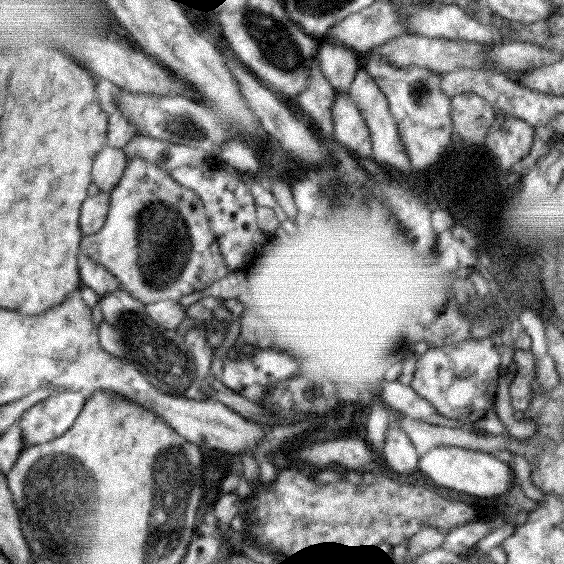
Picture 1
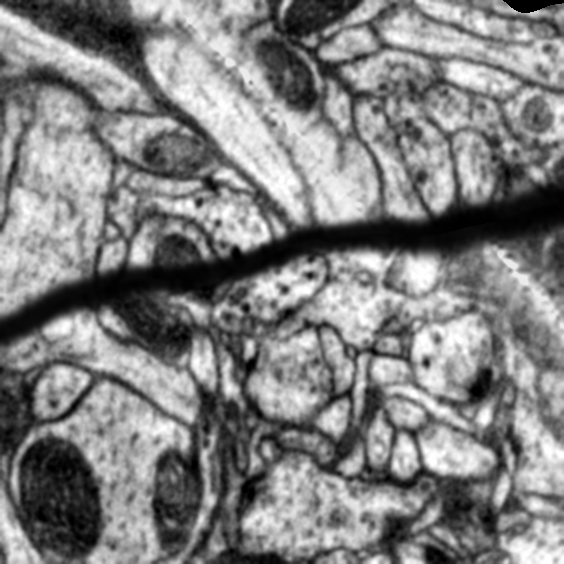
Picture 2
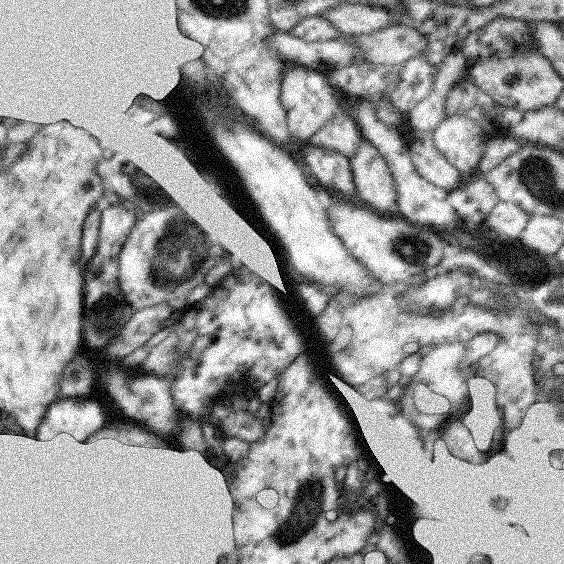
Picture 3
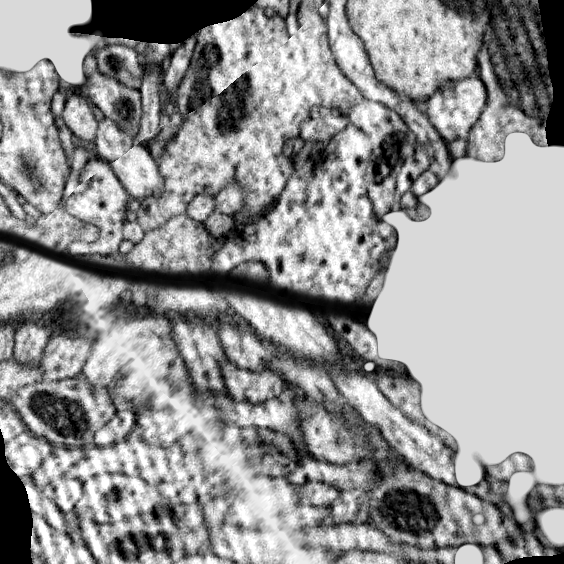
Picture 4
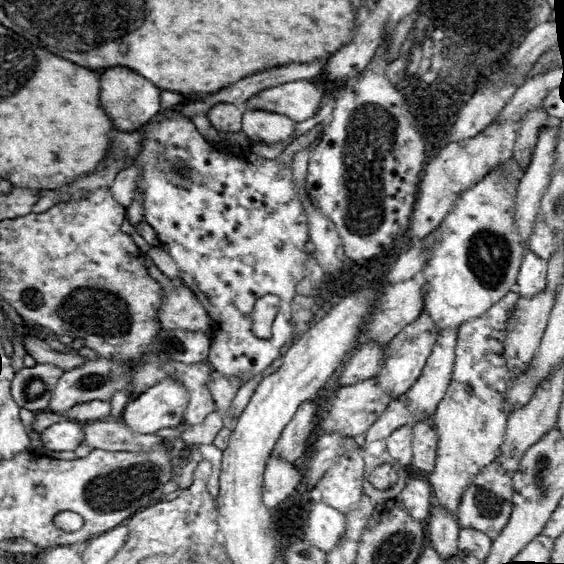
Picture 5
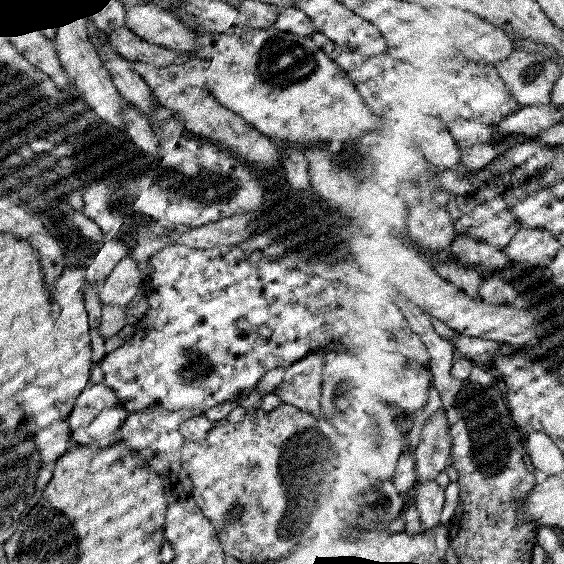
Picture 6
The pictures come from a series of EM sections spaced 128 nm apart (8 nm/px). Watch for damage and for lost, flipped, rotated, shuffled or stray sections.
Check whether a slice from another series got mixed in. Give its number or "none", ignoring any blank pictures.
none

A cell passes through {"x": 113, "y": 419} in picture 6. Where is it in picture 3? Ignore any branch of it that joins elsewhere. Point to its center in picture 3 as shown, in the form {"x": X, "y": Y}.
{"x": 72, "y": 420}

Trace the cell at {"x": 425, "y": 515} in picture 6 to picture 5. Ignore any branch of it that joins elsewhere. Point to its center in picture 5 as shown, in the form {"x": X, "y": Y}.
{"x": 68, "y": 435}

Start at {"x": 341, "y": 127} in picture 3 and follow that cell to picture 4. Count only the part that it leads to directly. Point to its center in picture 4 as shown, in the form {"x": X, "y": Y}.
{"x": 257, "y": 386}

